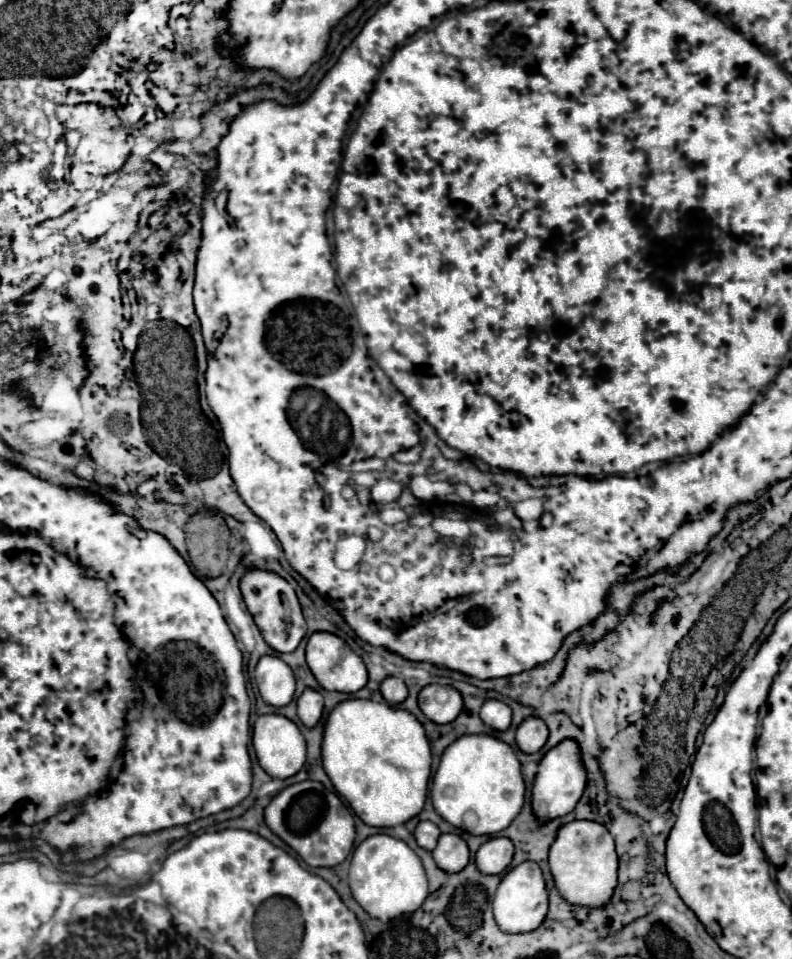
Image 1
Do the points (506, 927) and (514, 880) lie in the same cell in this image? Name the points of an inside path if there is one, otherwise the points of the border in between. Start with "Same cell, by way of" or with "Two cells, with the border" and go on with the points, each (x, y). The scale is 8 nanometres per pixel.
Same cell, by way of (511, 904)

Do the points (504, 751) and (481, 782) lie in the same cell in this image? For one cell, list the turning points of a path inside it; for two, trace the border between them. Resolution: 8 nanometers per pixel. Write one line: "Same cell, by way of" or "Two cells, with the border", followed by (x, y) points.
Same cell, by way of (482, 775)

